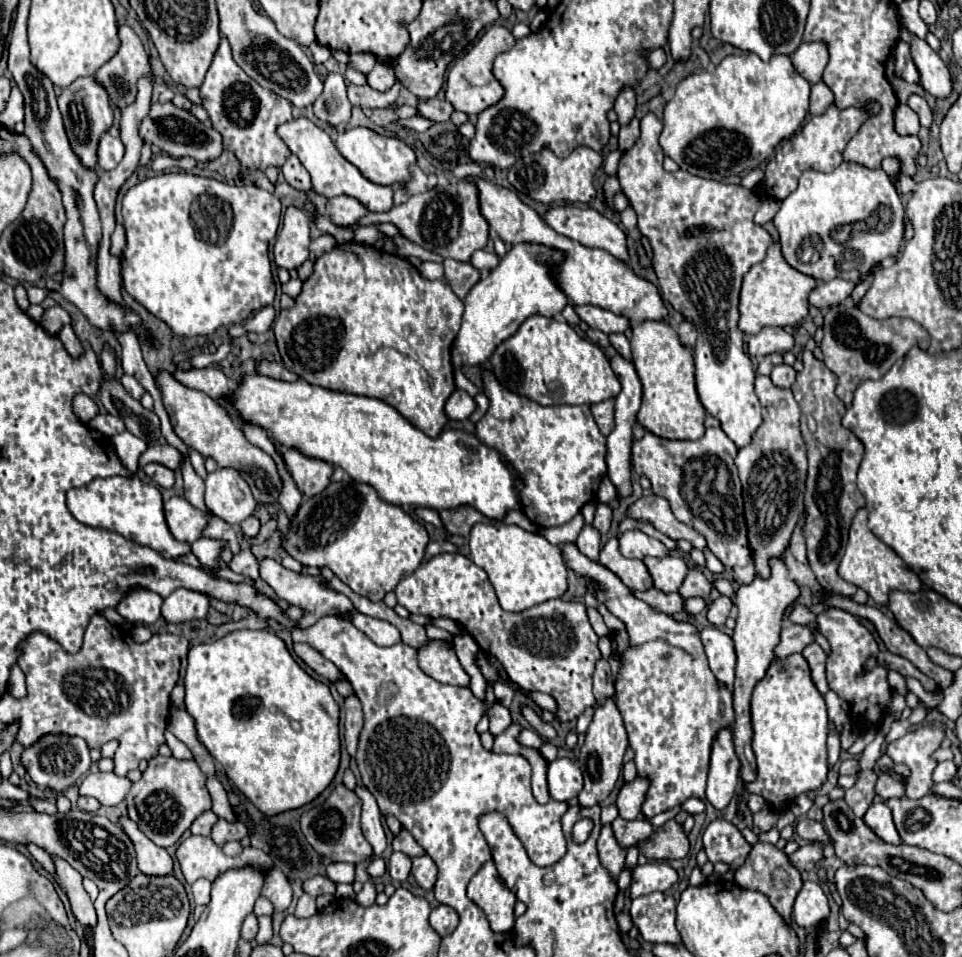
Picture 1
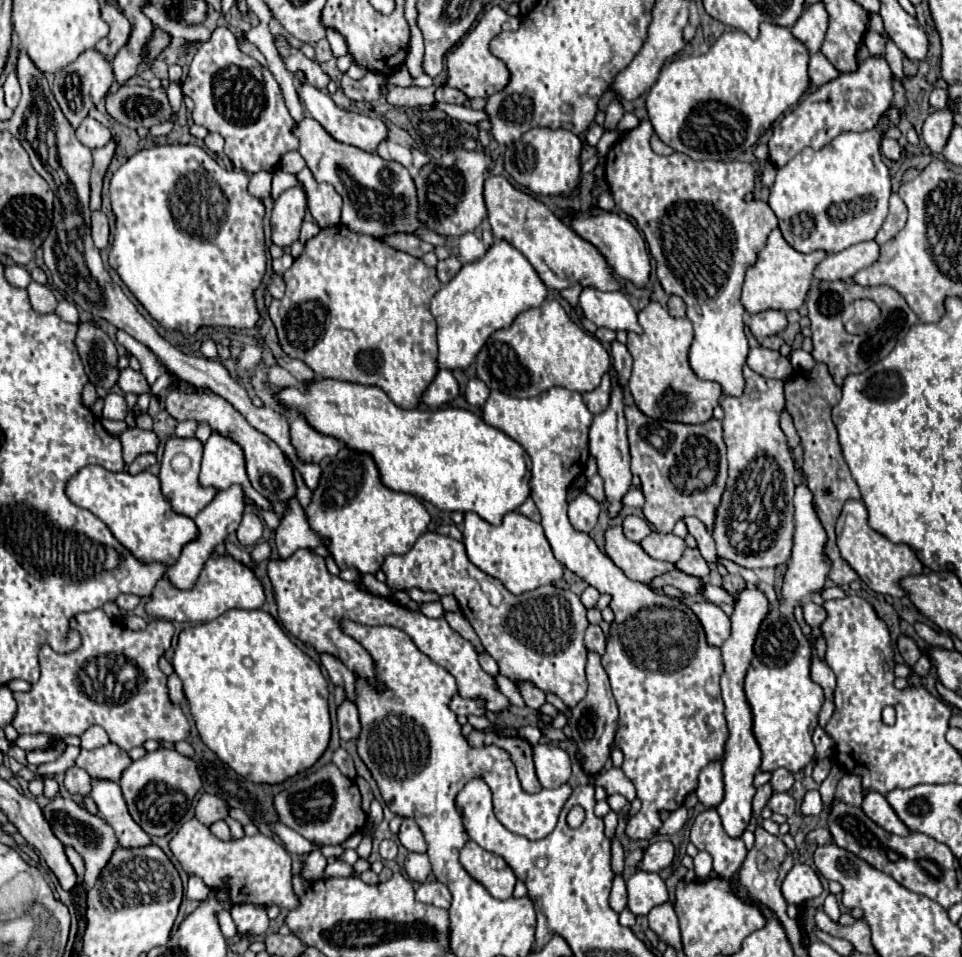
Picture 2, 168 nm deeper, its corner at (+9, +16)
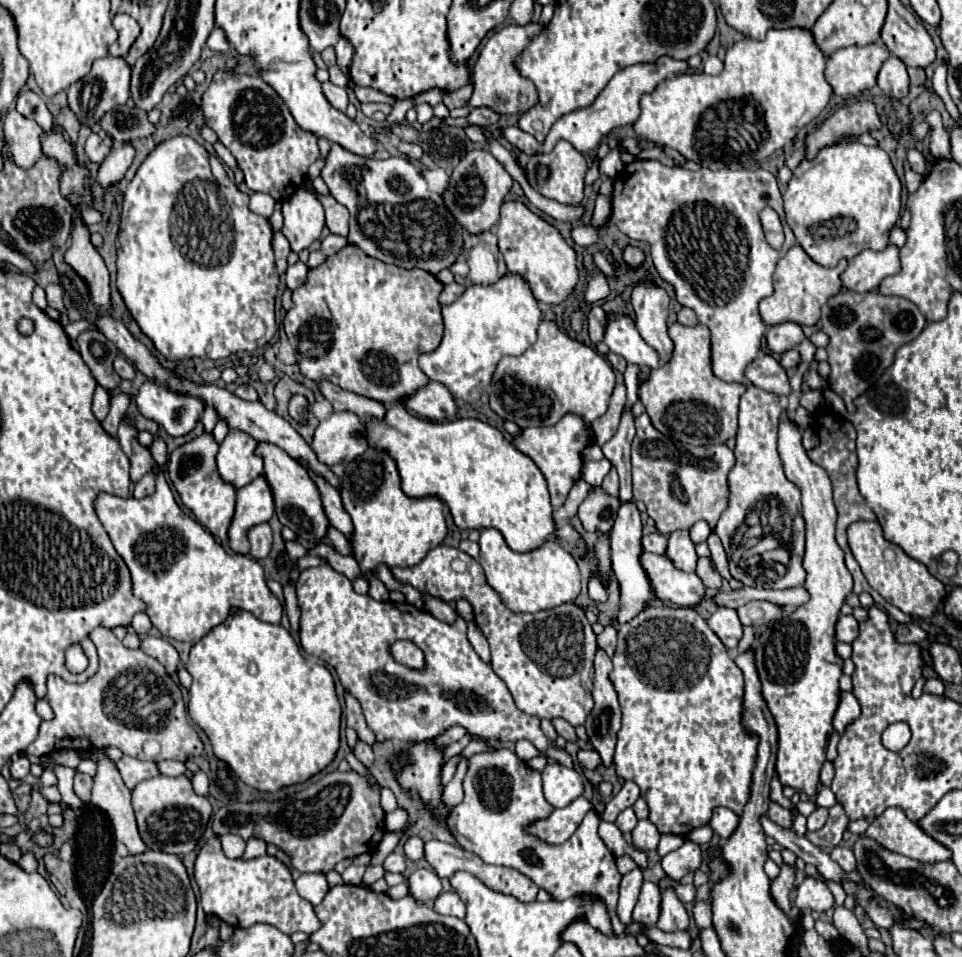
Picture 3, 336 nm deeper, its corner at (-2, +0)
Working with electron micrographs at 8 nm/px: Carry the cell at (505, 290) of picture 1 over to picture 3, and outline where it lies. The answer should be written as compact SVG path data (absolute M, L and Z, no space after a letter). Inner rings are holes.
M507 272L495 284L471 284L453 304L443 306L445 336L435 352L419 356L421 370L433 382L445 384L455 400L475 402L491 384L497 362L511 354L523 354L537 340L537 326L543 318L531 286L523 276Z

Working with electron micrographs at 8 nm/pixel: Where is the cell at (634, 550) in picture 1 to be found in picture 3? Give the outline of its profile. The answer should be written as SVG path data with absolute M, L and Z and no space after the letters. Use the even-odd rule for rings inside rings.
M647 534L643 536L643 550L653 552L653 554L663 554L667 548L667 538L663 534Z

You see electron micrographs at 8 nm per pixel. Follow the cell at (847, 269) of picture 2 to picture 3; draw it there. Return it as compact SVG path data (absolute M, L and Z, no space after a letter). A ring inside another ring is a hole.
M889 244L883 252L863 250L849 262L847 270L841 274L841 282L849 292L871 292L883 278L897 274L899 268L901 264L897 246Z

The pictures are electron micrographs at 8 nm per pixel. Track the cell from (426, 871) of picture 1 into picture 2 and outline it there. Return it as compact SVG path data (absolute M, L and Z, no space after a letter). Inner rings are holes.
M410 852L406 858L406 874L410 880L414 882L426 882L428 874L430 874L430 860L426 854L416 854Z

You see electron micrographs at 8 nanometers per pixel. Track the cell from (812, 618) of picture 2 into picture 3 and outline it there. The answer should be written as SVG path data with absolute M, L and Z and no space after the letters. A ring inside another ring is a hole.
M839 616L835 624L835 640L837 642L851 642L859 634L859 624L853 616Z

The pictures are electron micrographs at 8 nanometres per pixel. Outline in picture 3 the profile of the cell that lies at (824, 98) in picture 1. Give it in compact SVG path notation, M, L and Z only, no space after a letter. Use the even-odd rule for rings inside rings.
M881 44L841 48L829 56L825 80L837 96L857 96L877 84L879 68L889 56Z

